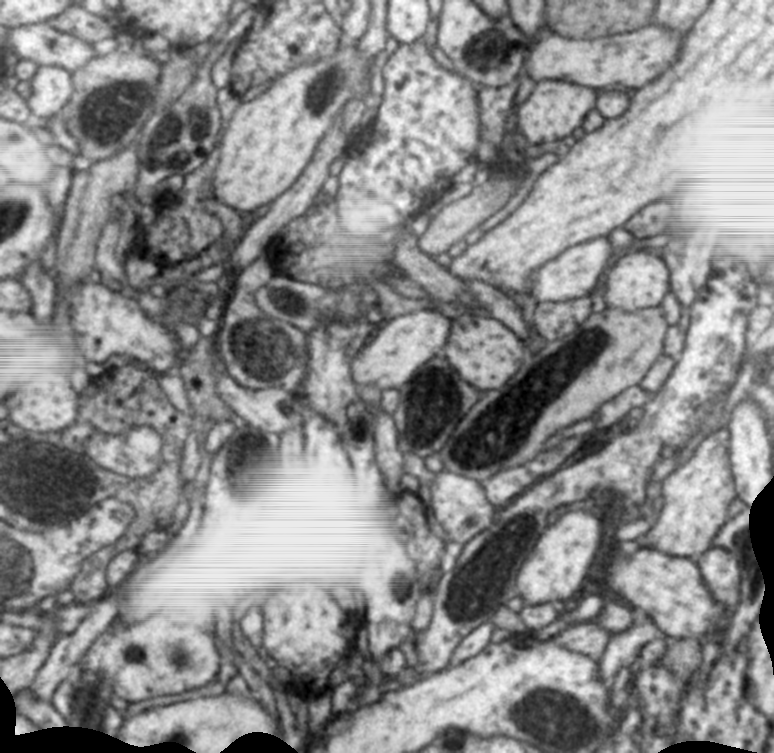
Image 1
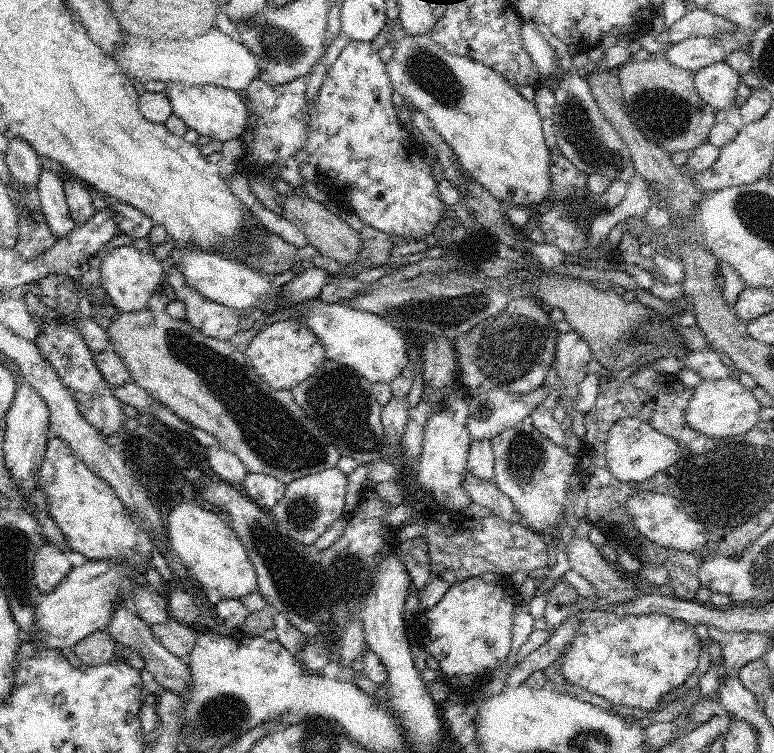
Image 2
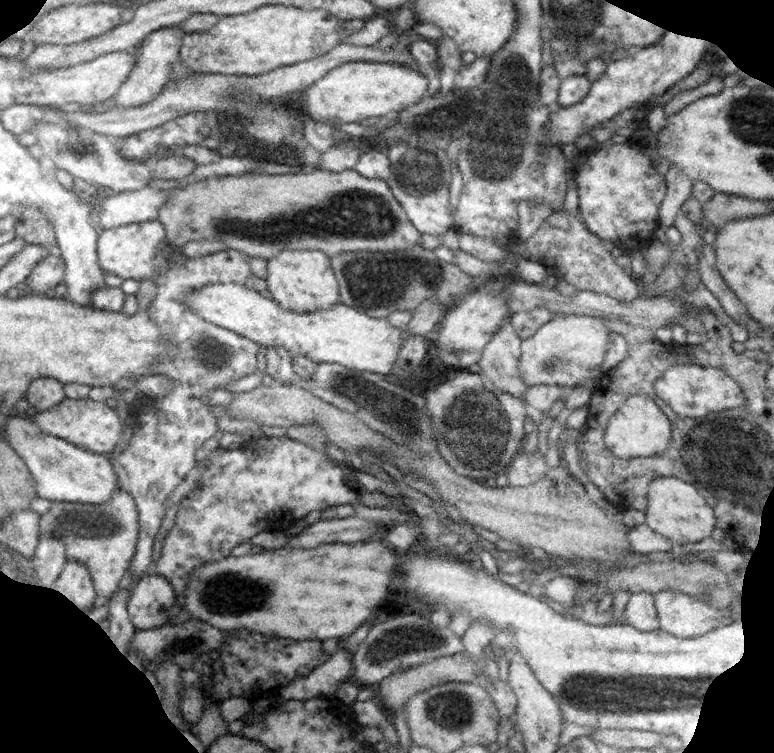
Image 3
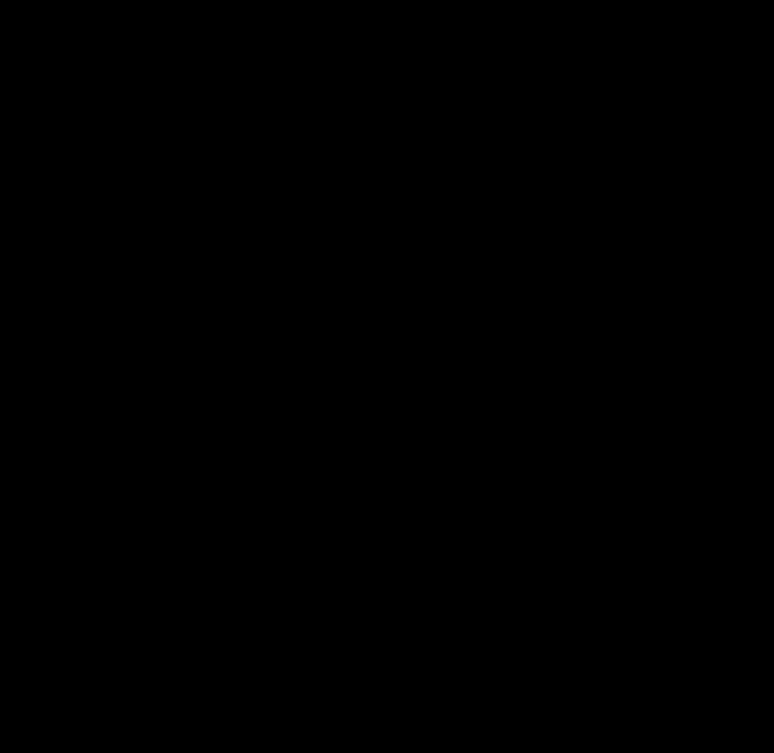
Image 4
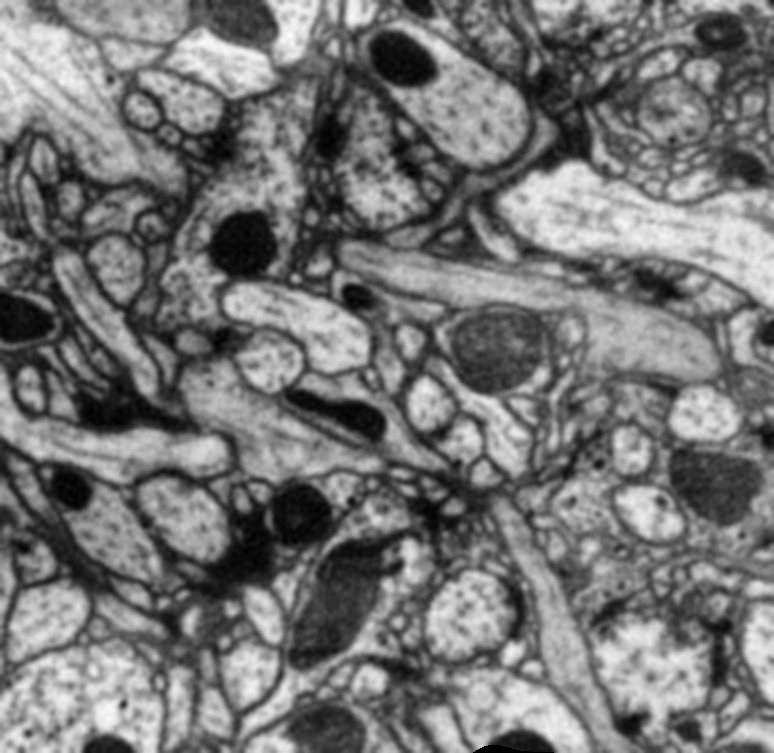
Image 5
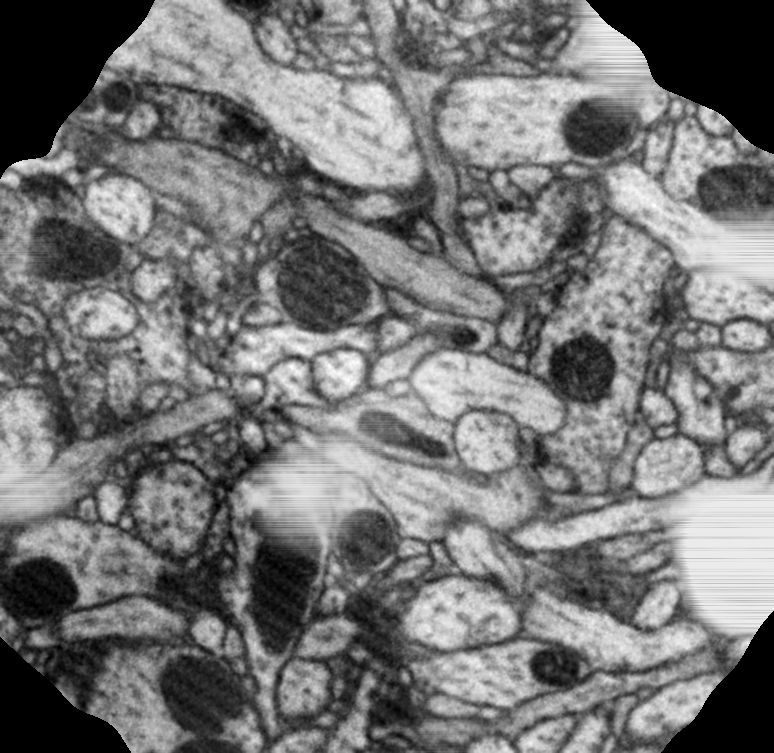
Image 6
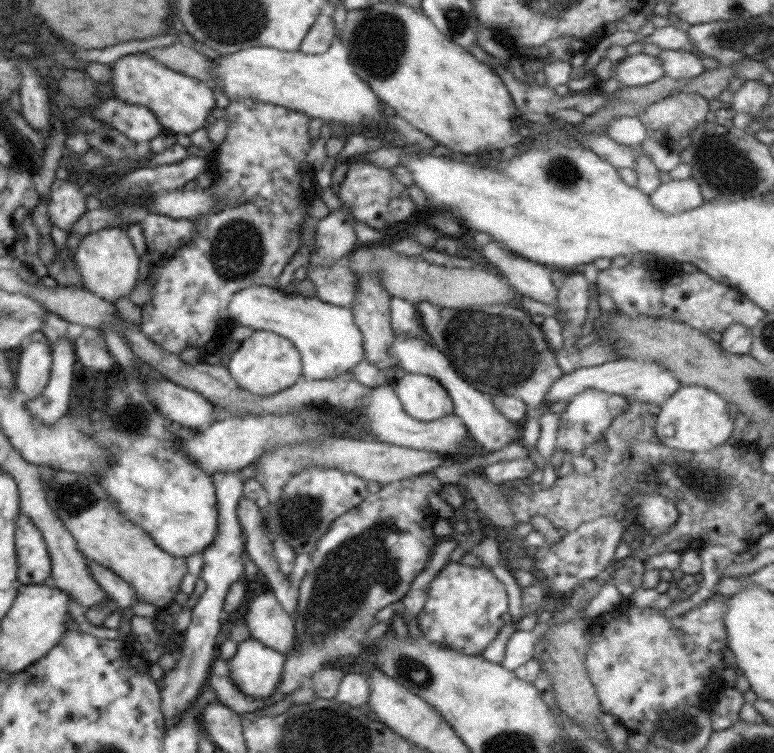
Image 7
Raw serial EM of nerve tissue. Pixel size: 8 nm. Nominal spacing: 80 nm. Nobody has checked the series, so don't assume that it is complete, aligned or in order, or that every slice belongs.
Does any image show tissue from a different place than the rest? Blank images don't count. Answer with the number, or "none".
none

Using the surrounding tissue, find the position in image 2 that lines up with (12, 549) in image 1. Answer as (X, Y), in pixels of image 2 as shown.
(761, 549)

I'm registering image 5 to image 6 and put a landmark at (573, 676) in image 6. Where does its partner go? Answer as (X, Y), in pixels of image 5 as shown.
(52, 487)

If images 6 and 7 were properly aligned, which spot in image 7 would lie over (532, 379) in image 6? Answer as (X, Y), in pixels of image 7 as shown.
(273, 285)

